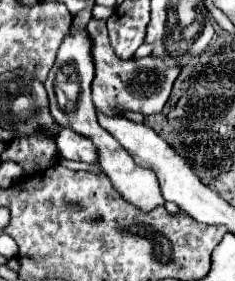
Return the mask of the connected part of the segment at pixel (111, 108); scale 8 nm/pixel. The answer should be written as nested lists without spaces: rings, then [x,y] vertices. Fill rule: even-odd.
[[[92,19],[88,23],[88,33],[92,37],[92,55],[94,55],[94,67],[96,67],[96,77],[92,83],[92,99],[94,99],[94,107],[98,113],[102,115],[124,115],[126,111],[138,111],[142,115],[152,115],[152,113],[160,113],[164,103],[170,97],[172,85],[178,79],[182,65],[174,65],[174,69],[170,69],[162,59],[148,55],[142,59],[120,59],[114,49],[110,47],[110,39],[108,39],[108,29],[106,29],[106,21],[98,21]]]

